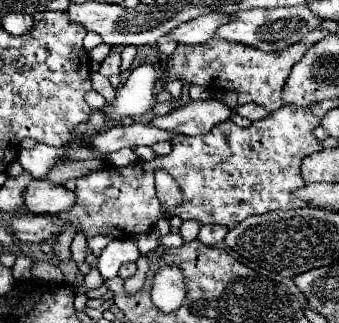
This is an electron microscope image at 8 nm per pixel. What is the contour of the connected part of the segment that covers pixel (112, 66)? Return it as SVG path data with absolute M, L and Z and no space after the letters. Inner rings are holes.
M111 50L109 56L101 62L99 72L101 72L103 76L107 76L107 78L113 76L113 74L119 74L119 72L121 72L121 54L115 52L115 50Z

